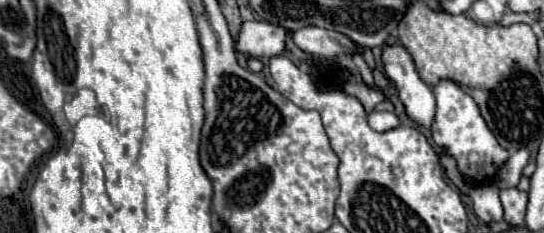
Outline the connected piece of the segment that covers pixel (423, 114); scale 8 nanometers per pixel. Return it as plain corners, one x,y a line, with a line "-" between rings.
386,43
382,47
382,63
384,63
386,77
396,85
400,93
400,99
406,107
406,115
418,121
420,125
430,127
434,109
436,109
434,93
418,77
418,71
410,53
400,43
398,45

